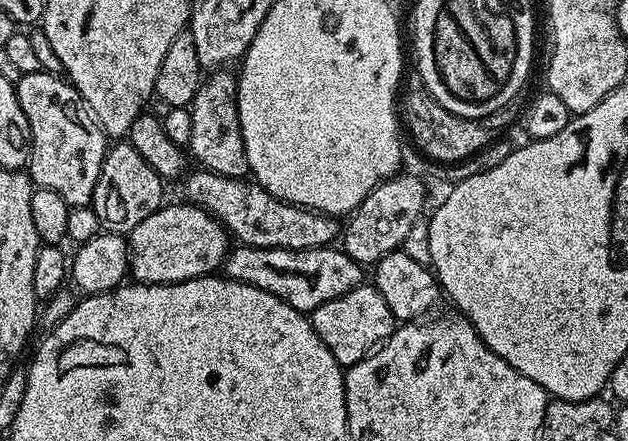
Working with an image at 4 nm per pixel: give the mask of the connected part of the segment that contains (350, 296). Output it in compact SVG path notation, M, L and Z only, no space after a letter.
M360 285L341 297L333 297L333 301L325 301L317 310L309 315L313 329L321 341L325 341L325 349L333 353L339 366L346 369L361 361L387 340L397 326L397 320L385 303L385 297L374 285Z

